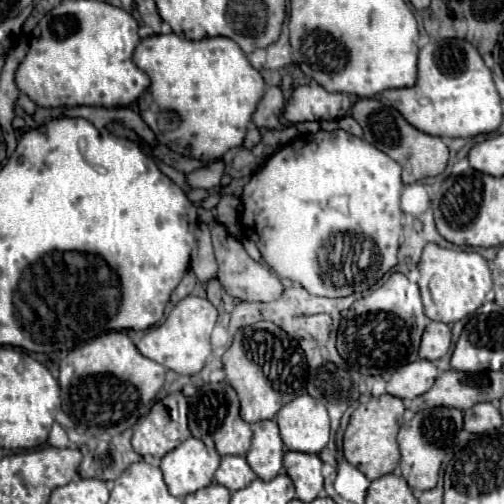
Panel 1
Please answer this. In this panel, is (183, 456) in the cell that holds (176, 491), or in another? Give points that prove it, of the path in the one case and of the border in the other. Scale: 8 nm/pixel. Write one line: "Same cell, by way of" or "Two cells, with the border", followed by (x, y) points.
Same cell, by way of (171, 479)

